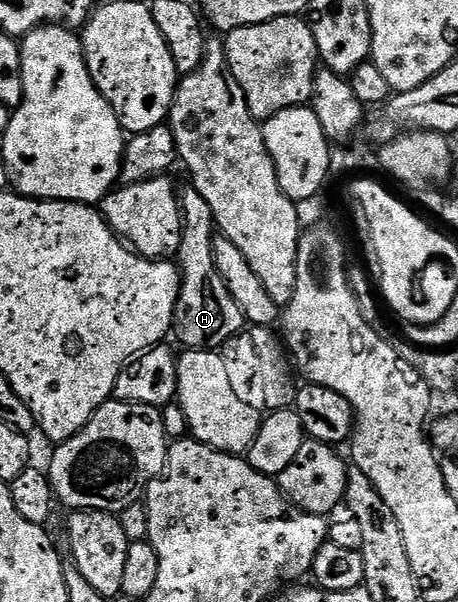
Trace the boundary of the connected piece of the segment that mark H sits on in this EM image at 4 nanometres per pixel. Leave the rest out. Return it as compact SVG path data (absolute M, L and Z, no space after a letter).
M186 184L180 190L182 208L182 243L176 255L177 265L182 271L182 287L178 293L178 303L174 309L173 337L178 337L188 350L217 351L229 338L244 329L244 319L240 304L232 300L224 280L214 263L214 240L216 223L208 200L196 192L193 184Z

